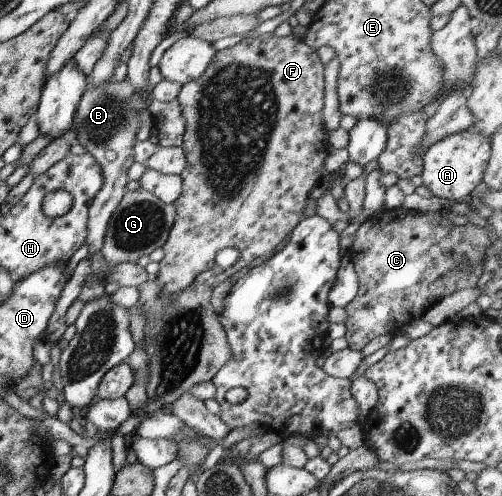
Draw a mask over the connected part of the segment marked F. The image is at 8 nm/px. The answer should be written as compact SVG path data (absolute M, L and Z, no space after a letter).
M269 33L262 37L244 38L232 47L217 50L211 63L207 65L205 71L197 79L180 85L176 100L180 107L181 117L185 121L180 147L184 151L186 162L185 169L180 173L181 191L172 203L175 208L175 219L173 219L173 225L171 225L167 239L162 245L163 257L158 262L159 269L154 279L155 283L161 287L161 295L173 297L181 289L185 289L187 285L195 282L196 275L213 267L213 257L217 255L217 251L221 251L224 247L237 249L239 266L249 265L253 259L273 251L283 241L284 236L300 222L299 219L305 208L309 191L315 185L319 185L319 181L327 175L327 172L323 169L323 159L327 157L331 150L325 141L327 131L324 129L323 121L321 121L323 67L324 65L319 61L316 50L305 45L301 38L296 38L290 34L277 37Z

